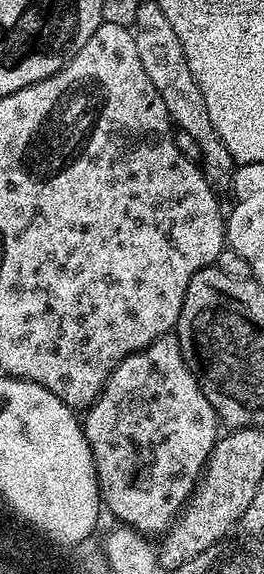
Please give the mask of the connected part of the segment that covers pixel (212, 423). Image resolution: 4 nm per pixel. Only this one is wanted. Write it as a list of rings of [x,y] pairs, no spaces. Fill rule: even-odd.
[[[168,335],[159,337],[157,341],[153,341],[151,345],[147,345],[145,349],[140,349],[134,353],[134,359],[127,358],[115,371],[108,377],[108,381],[104,385],[104,390],[97,397],[96,402],[83,414],[82,424],[84,434],[90,443],[90,451],[94,455],[94,463],[96,464],[96,478],[100,484],[100,499],[105,510],[108,509],[117,517],[117,522],[123,523],[129,529],[135,529],[137,533],[143,535],[151,535],[156,533],[160,535],[168,529],[174,518],[177,516],[179,507],[185,502],[186,496],[190,491],[190,481],[188,485],[188,477],[195,478],[201,472],[205,461],[208,460],[210,451],[216,445],[218,440],[218,432],[216,433],[216,425],[218,426],[218,418],[216,412],[210,407],[208,401],[202,395],[200,388],[196,383],[196,378],[191,372],[186,371],[185,366],[180,363],[166,363],[166,357],[172,357],[179,362],[180,342],[175,336]]]

